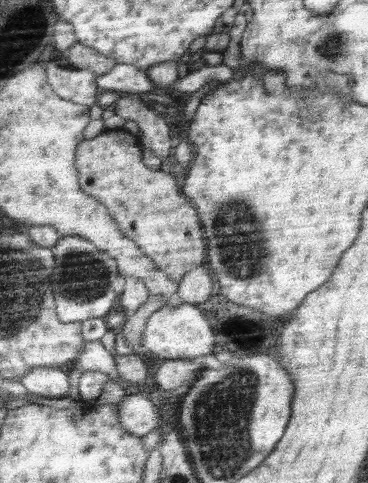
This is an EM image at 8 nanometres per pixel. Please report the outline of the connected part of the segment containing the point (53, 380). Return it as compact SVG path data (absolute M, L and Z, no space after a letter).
M55 367L36 368L21 381L35 395L50 398L66 398L73 395L74 386L72 386L68 369L62 370Z

